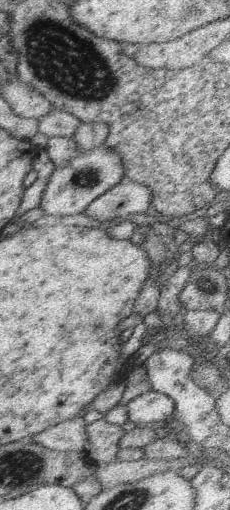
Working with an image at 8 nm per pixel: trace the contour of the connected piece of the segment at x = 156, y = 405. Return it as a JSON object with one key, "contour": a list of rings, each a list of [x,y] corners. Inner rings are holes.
{"contour":[[[147,391],[127,404],[128,421],[137,426],[158,426],[174,413],[174,401],[158,391]]]}

